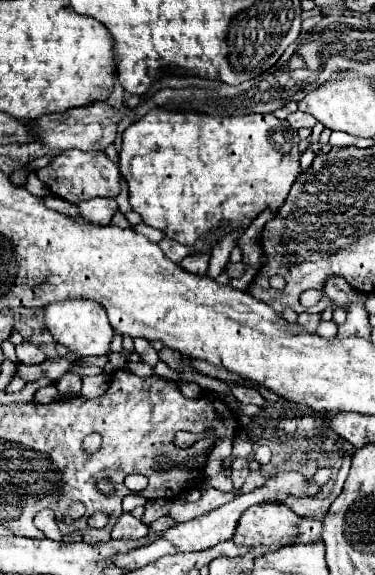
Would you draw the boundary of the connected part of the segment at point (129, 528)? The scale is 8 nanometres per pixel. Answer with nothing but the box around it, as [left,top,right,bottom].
[111,512,149,540]

